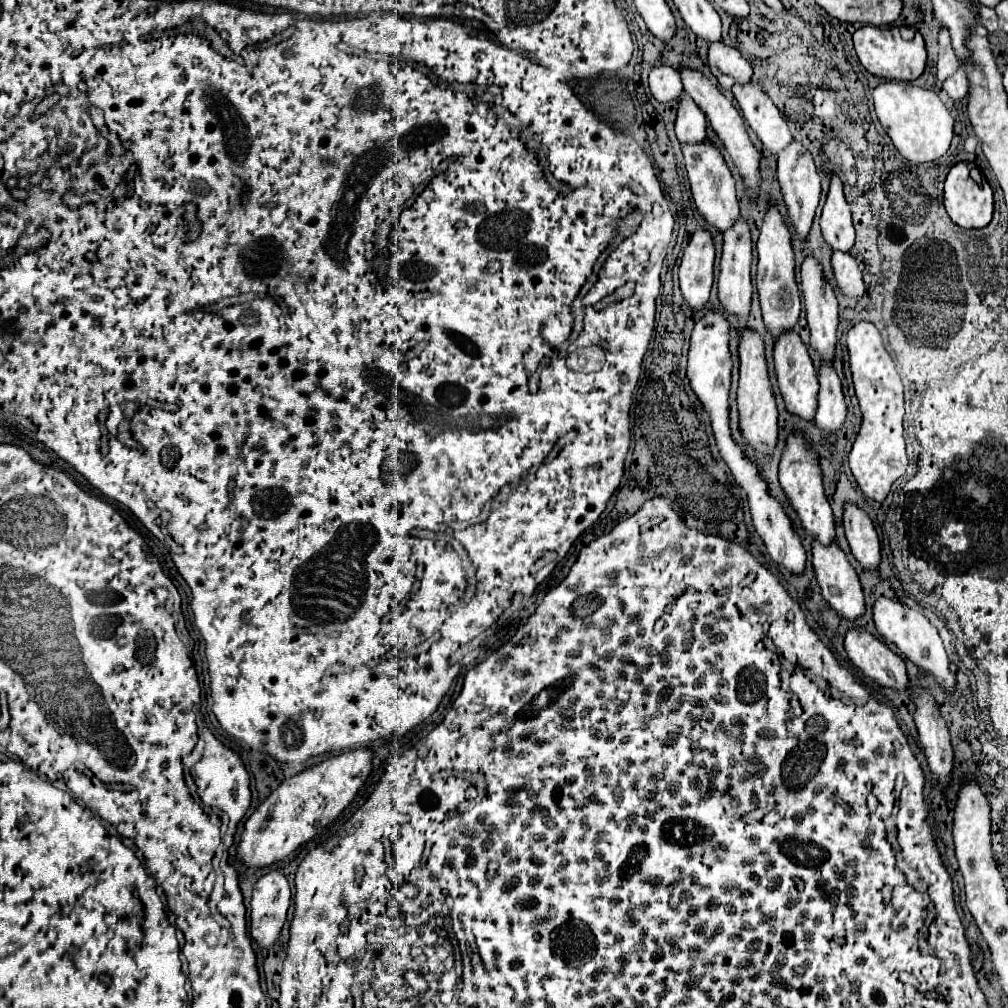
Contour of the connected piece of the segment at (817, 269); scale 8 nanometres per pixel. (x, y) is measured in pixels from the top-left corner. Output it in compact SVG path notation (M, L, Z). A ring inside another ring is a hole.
M807 257L801 267L801 291L807 311L807 327L811 333L811 349L815 349L821 361L833 361L835 357L835 333L837 333L837 297L823 277L823 269L815 257Z

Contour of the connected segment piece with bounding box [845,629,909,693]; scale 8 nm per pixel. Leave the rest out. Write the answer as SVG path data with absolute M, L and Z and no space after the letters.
M851 629L845 635L845 651L849 659L875 683L889 687L893 691L905 693L909 687L909 677L905 663L887 645L863 629Z

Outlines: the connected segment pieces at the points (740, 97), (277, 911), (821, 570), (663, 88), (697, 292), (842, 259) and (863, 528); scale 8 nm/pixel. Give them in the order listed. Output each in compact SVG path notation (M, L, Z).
M747 83L745 87L735 87L733 95L743 111L743 117L747 119L749 127L757 133L763 147L771 155L779 155L783 147L791 145L793 137L787 127L785 115L773 105L773 101L763 93L759 85Z
M271 869L263 875L251 897L251 937L263 947L271 947L285 923L291 903L291 889L287 877L279 869Z
M813 541L813 569L815 569L817 583L821 587L823 599L831 605L831 609L837 611L839 617L857 621L859 617L865 615L865 599L863 599L859 577L857 577L855 569L851 567L851 563L845 559L845 553L839 549L837 543L823 547L821 543Z
M659 65L649 73L649 89L651 95L659 103L677 103L683 93L683 83L679 71L667 65Z
M695 231L679 265L679 285L683 299L693 311L701 311L709 303L713 285L715 247L709 231Z
M835 251L831 257L831 265L833 265L833 275L835 275L839 291L847 297L861 299L865 293L865 285L863 285L861 271L859 271L855 259L849 253Z
M849 503L845 505L843 527L851 553L863 571L877 571L881 565L881 543L869 515Z

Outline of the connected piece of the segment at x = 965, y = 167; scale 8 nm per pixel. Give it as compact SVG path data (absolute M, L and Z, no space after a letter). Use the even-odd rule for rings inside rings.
M957 163L951 167L944 182L943 202L951 221L963 229L981 229L989 225L993 215L993 191L983 173L969 163Z

